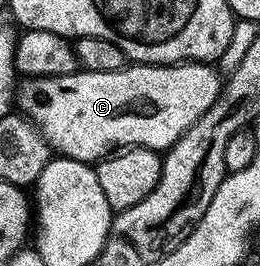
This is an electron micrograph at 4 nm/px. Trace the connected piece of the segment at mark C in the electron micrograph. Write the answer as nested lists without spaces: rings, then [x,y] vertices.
[[[188,62],[185,64],[141,64],[132,63],[119,72],[89,72],[80,70],[70,72],[64,76],[41,76],[38,78],[27,78],[18,85],[17,88],[17,108],[22,115],[34,124],[35,128],[42,136],[47,139],[48,144],[60,157],[82,160],[86,162],[98,162],[114,153],[116,150],[126,149],[128,146],[133,148],[154,148],[156,150],[166,150],[175,144],[205,114],[219,97],[221,87],[221,76],[210,63],[207,62]]]

